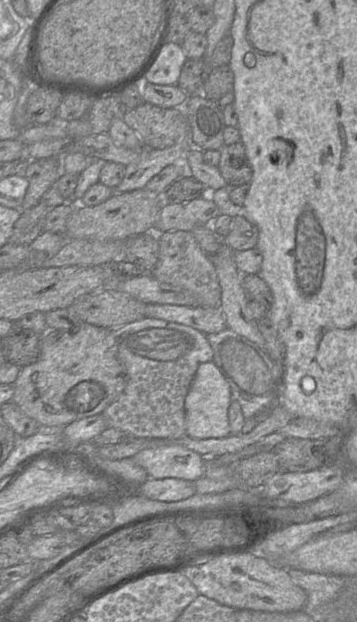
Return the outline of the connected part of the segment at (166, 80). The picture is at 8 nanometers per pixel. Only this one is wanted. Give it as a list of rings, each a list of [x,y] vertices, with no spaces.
[[[167,42],[145,79],[158,85],[177,85],[186,60],[181,45]]]

